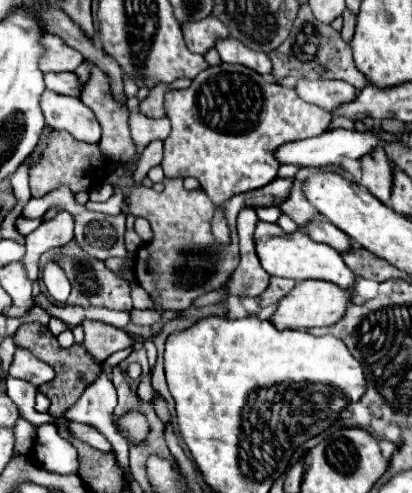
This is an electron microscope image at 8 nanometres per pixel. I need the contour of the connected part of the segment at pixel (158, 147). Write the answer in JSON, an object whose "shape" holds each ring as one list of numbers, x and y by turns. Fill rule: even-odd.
{"shape":[[150,141,142,153,142,159,138,163,138,169,134,173,134,185,140,185,142,179,146,177,148,169,154,165,160,165,162,161,162,141]]}

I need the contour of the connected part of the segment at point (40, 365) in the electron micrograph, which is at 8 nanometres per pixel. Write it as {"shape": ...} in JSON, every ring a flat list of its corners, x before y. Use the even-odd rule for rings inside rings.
{"shape":[[16,349,14,361,8,369,8,375,16,377,16,379,30,381,36,387,40,383,48,383,54,379,54,371,44,361,36,359,32,353,28,353,28,349]]}

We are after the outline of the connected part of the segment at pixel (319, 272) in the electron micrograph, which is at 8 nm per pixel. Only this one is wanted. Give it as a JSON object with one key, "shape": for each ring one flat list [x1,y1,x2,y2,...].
{"shape":[[258,221,256,233,254,233,254,245,256,245,258,259,268,275,288,277,294,281,324,279,324,281,332,281,344,289,352,287,352,283,354,283,354,273,346,267,346,263,342,261,340,253,336,253,336,249,328,249,328,245,320,245,320,243,312,241,310,237,306,237,300,231,286,233,280,229,278,223]]}

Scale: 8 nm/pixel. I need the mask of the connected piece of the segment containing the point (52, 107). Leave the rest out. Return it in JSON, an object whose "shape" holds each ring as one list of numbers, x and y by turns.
{"shape":[[52,91,42,93,42,113,46,125,54,129,64,129,78,141,98,143,100,141,100,123,96,121,92,109,88,109,78,97,68,97]]}

